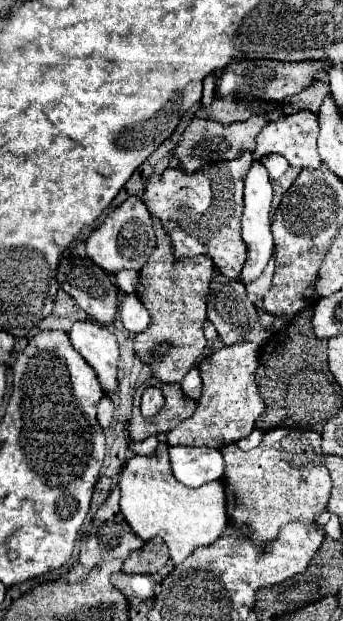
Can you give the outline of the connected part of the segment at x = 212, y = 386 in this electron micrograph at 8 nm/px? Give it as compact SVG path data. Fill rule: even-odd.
M235 343L231 347L221 347L213 351L201 365L201 397L197 401L197 409L193 417L181 421L169 435L169 445L187 445L187 447L215 447L221 449L229 443L245 439L253 427L257 417L263 413L265 405L261 401L255 373L259 365L259 347L253 343ZM187 431L195 433L197 437L187 437Z

